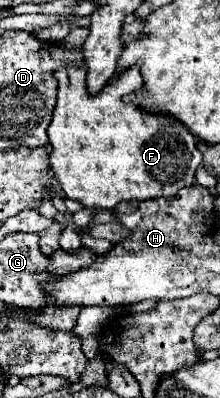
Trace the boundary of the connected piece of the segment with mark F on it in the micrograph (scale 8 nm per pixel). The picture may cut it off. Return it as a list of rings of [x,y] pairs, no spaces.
[[[66,66],[56,72],[58,78],[58,102],[54,108],[54,118],[48,126],[48,140],[52,144],[50,168],[56,182],[70,200],[78,200],[84,208],[92,210],[116,210],[124,202],[142,202],[150,198],[170,198],[180,188],[194,184],[194,174],[202,164],[202,154],[196,148],[194,136],[166,116],[150,116],[134,104],[126,104],[122,98],[130,92],[142,88],[142,74],[138,68],[130,68],[118,74],[98,96],[86,92],[86,68]]]

